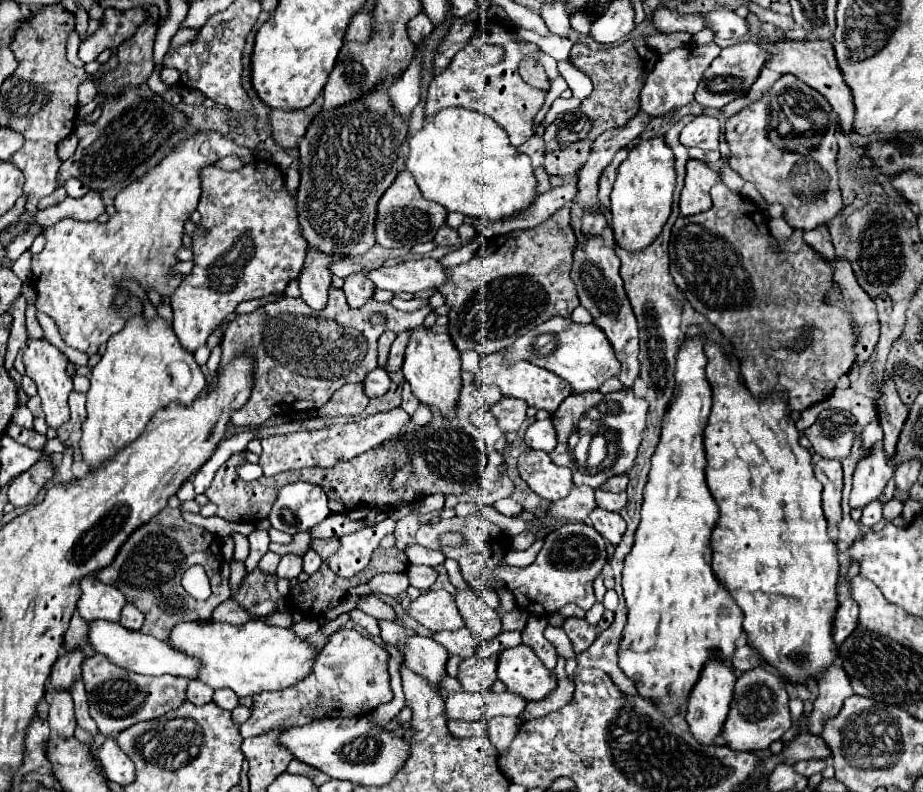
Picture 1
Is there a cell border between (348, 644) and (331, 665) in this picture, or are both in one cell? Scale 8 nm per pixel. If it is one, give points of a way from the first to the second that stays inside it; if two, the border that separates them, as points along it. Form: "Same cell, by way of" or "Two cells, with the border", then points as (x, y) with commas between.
Same cell, by way of (338, 655)

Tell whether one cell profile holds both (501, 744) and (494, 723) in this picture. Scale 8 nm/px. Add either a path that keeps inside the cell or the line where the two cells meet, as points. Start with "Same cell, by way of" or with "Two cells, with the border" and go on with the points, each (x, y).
Same cell, by way of (504, 733)

